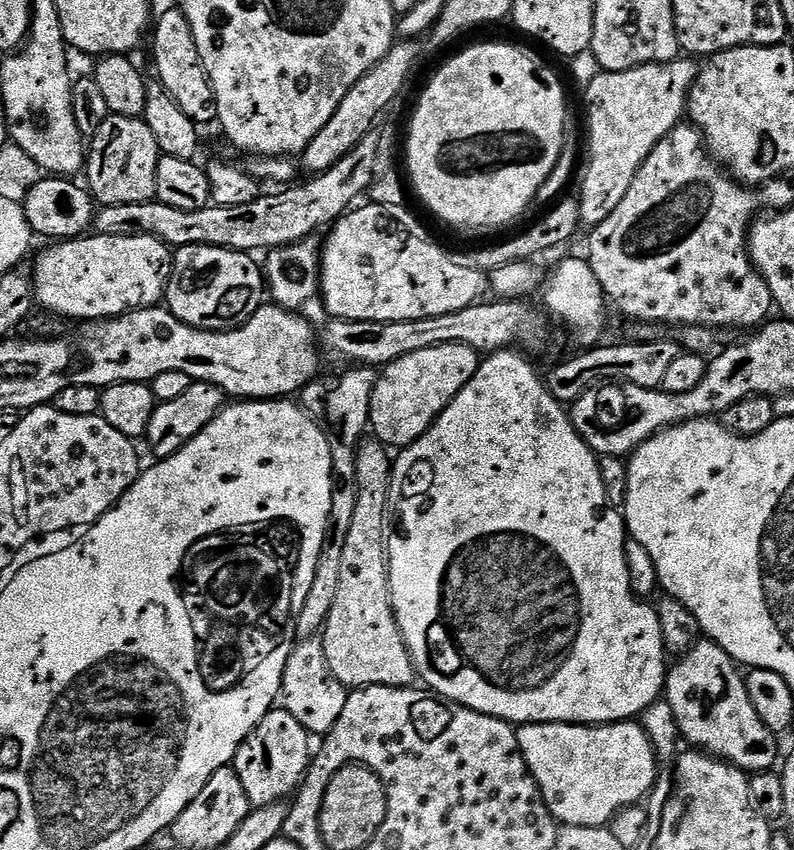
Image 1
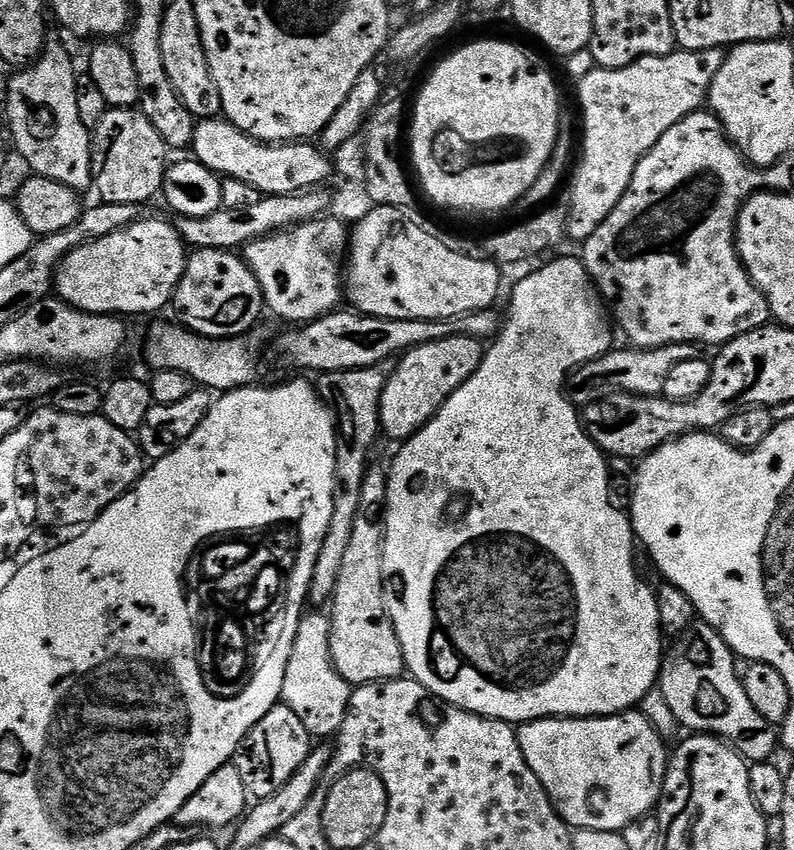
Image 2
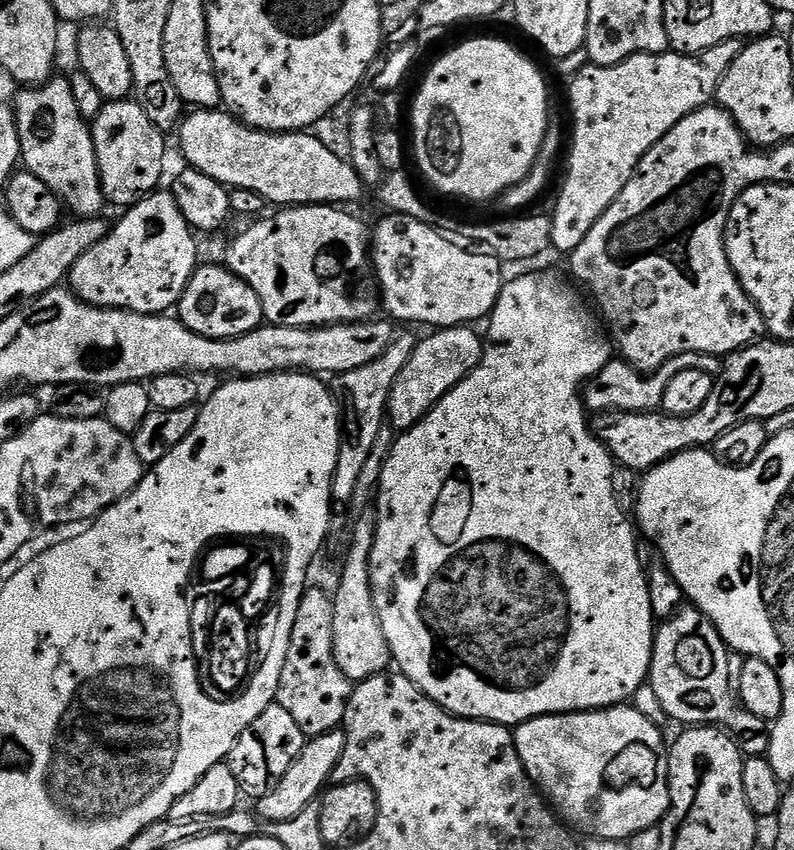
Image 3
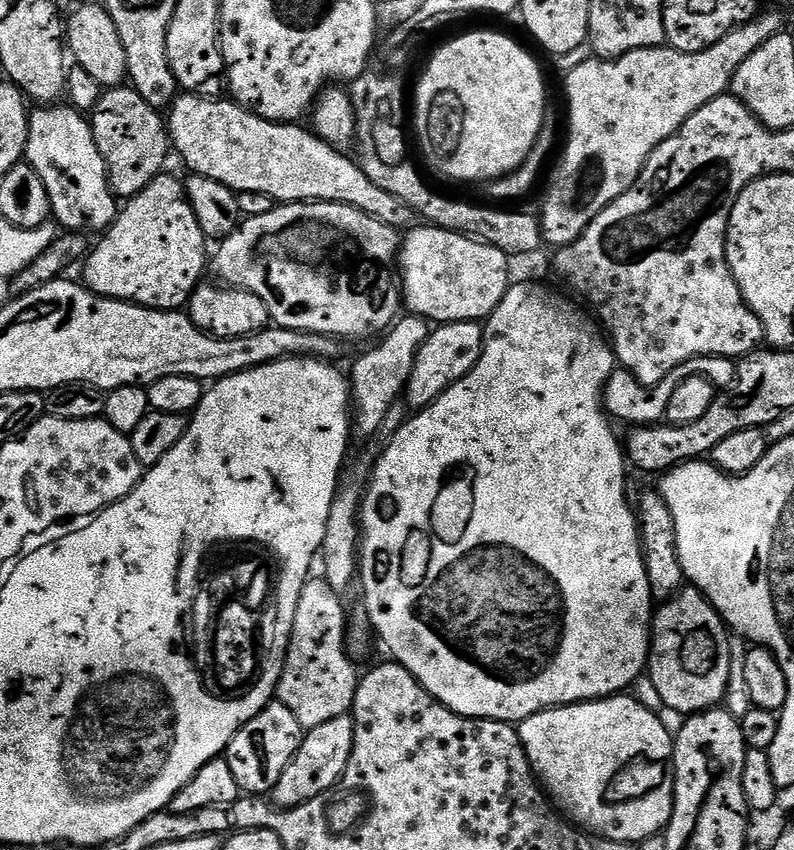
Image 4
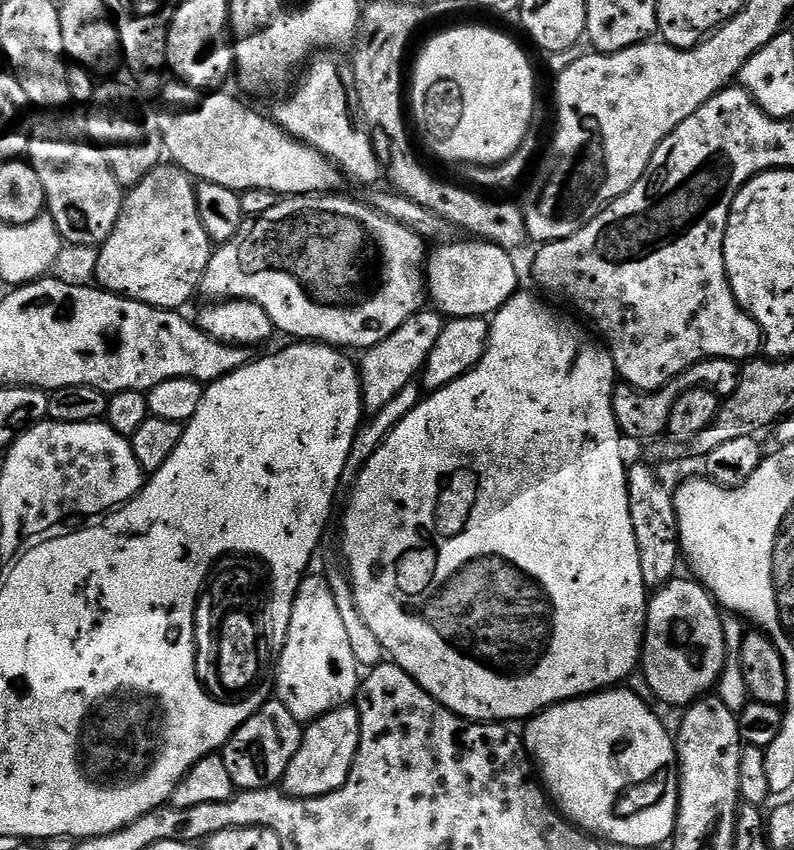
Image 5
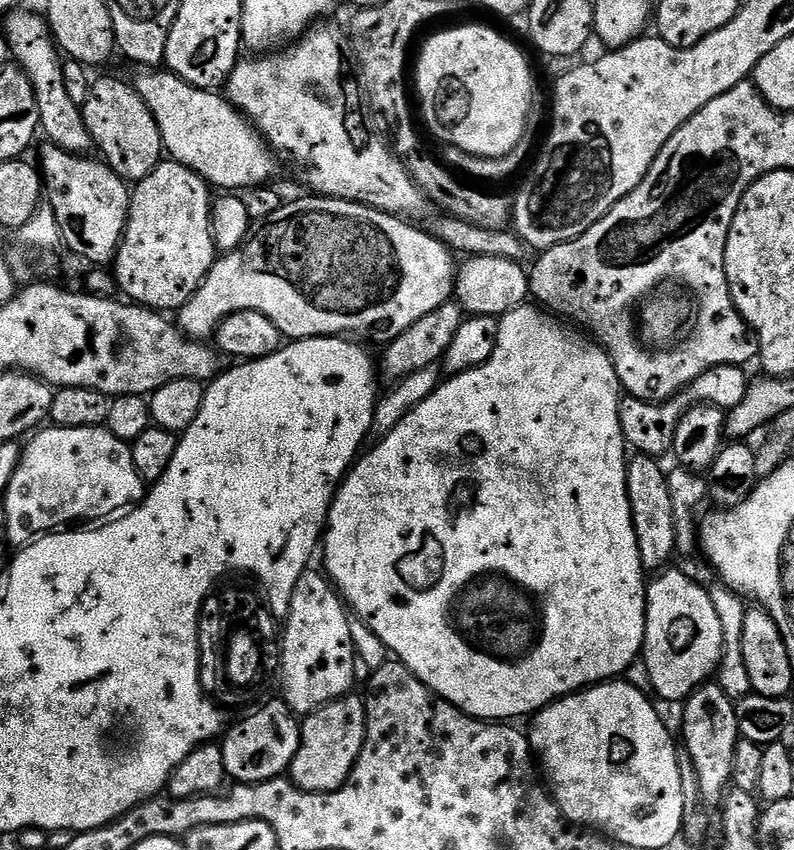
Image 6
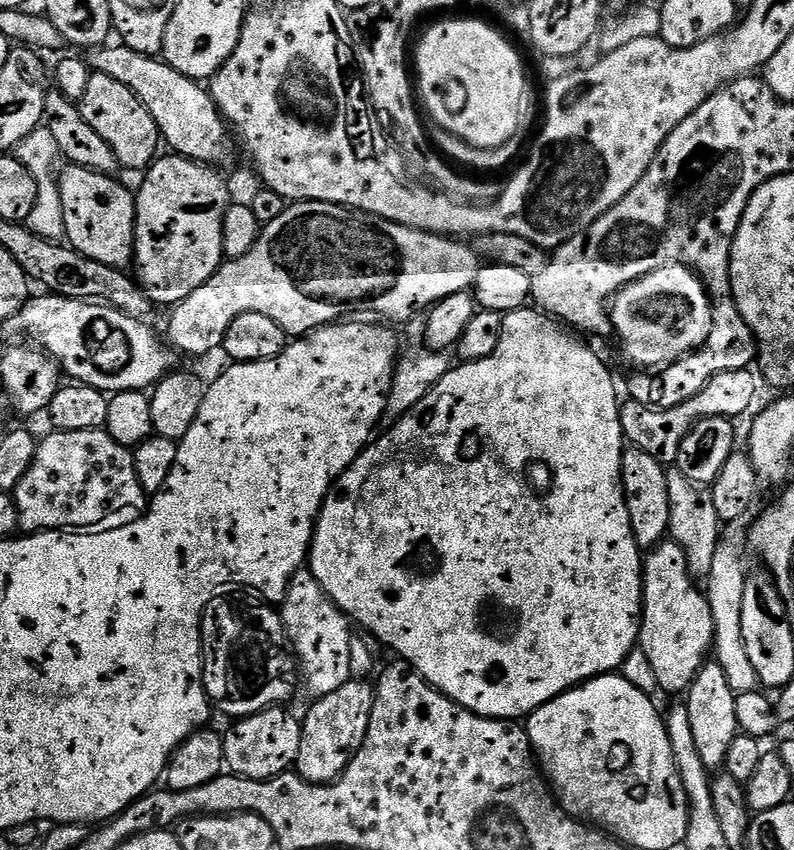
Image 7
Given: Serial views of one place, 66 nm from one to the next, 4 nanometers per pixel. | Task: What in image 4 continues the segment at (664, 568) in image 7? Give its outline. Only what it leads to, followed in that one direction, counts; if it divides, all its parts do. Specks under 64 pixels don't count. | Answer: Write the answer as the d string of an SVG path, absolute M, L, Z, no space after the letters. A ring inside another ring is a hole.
M685 586L670 600L663 601L655 609L652 618L652 639L648 649L647 675L652 677L654 687L661 694L662 702L674 710L685 714L704 712L717 707L728 692L731 650L728 642L729 629L726 627L716 607L697 588Z

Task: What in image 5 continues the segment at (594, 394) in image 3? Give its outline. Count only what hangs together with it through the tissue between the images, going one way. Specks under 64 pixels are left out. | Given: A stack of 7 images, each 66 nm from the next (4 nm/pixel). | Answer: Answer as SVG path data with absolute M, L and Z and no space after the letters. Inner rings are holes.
M699 360L694 366L690 366L678 378L674 378L666 386L659 388L657 392L640 392L637 388L631 388L629 384L621 383L612 395L612 409L616 424L621 433L632 440L655 441L663 437L668 430L670 422L670 410L674 410L674 402L686 394L686 390L695 388L709 388L715 396L726 397L738 390L738 382L742 368L735 360Z

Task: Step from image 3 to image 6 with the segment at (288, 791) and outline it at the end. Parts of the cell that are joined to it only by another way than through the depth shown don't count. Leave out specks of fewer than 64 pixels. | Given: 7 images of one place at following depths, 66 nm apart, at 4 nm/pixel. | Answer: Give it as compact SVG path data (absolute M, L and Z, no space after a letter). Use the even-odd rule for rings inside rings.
M349 694L314 710L303 717L300 725L300 745L287 775L297 788L307 792L333 792L341 788L352 773L358 754L364 745L368 729L368 711L361 697Z

